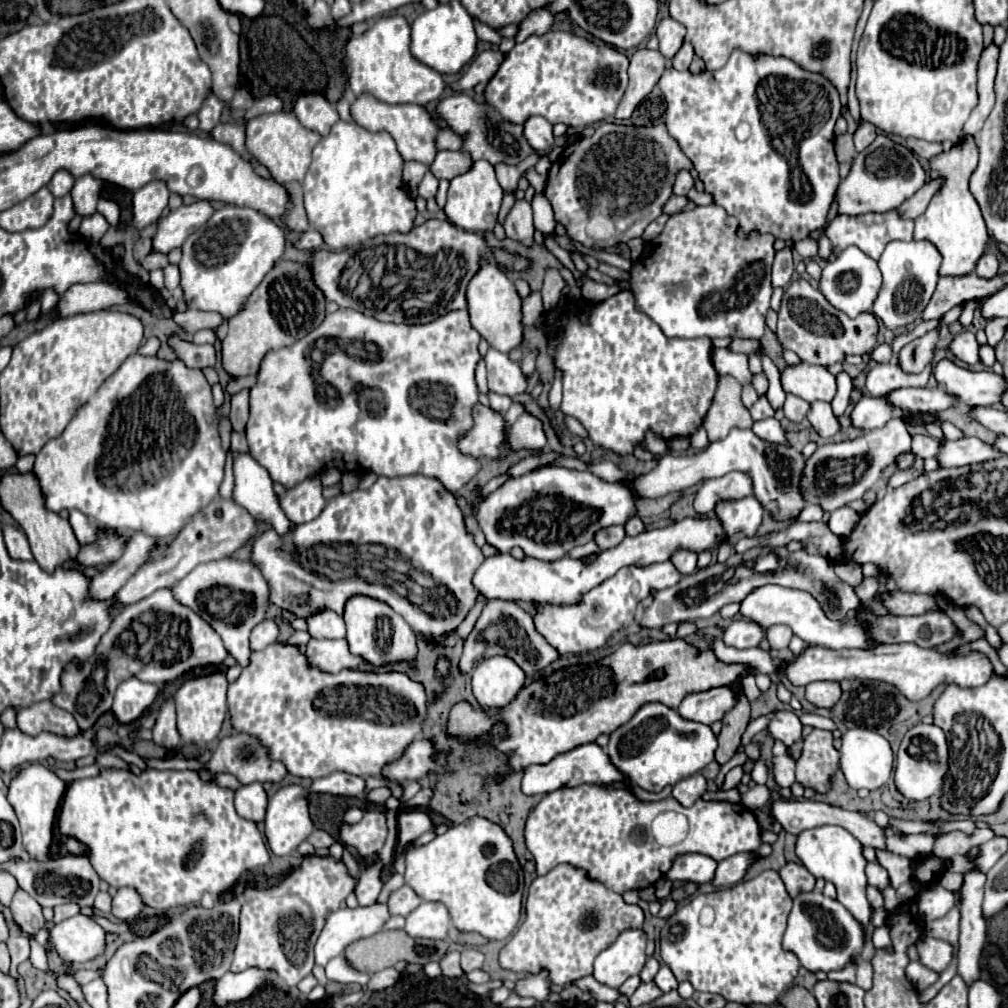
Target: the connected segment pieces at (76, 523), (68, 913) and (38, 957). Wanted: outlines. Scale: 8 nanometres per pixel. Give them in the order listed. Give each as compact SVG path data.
M71 510L69 512L69 522L75 535L77 535L77 541L81 545L85 543L95 543L97 541L97 535L99 535L99 525L95 521L91 521L85 513L81 513L79 510Z
M67 903L67 905L57 905L53 911L55 911L53 923L57 925L57 923L61 923L61 921L73 917L73 915L77 915L77 913L79 913L79 907L77 907L75 903Z
M33 935L29 937L29 943L31 943L31 957L29 957L29 959L31 959L31 963L33 963L37 969L41 969L41 971L49 971L43 945L39 945L39 943L37 943L37 939L35 939Z

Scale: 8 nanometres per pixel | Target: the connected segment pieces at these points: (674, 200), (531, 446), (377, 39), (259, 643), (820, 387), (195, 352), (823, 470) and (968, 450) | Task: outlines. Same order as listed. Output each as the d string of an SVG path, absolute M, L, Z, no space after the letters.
M673 195L673 197L667 201L667 205L663 207L663 211L665 211L667 215L673 215L673 213L679 213L681 209L685 209L687 203L689 203L687 197L677 197L677 195Z
M523 413L509 431L509 445L515 453L531 453L539 451L545 445L545 433L539 419L529 413Z
M381 17L371 25L363 35L351 37L345 49L345 67L349 73L349 87L355 97L371 93L377 101L397 105L397 103L415 103L415 105L429 105L443 95L445 81L441 73L433 71L431 67L419 63L409 51L411 27L409 23L399 17Z
M265 619L253 627L253 635L249 635L251 651L263 651L269 643L275 643L279 637L279 627L273 619Z
M807 363L787 367L781 377L781 385L785 393L793 393L809 403L817 399L831 403L837 391L835 377L827 369L817 365L807 365Z
M177 337L171 339L171 345L177 351L177 357L193 369L205 369L205 367L215 367L217 363L217 351L213 345L195 345L195 343L187 343L181 341Z
M895 415L883 427L873 429L873 431L867 431L865 435L861 435L861 437L857 437L853 441L829 443L829 445L819 447L815 451L815 455L807 459L807 467L805 467L803 479L801 479L801 493L803 493L803 497L805 497L807 503L817 503L825 511L835 511L835 509L839 509L839 507L843 507L843 505L859 499L867 489L877 487L883 469L895 459L895 455L899 455L903 451L909 451L909 449L911 449L911 435L907 431L907 421L905 421L903 415Z
M965 437L959 441L945 441L937 457L943 467L965 467L965 465L977 465L991 459L999 459L1003 455L993 445L983 443L977 437Z

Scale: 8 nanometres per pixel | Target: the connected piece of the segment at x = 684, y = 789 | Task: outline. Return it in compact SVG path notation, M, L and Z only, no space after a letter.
M701 773L697 775L691 775L691 777L685 777L681 779L675 787L673 787L673 797L683 805L683 807L689 807L693 805L697 799L701 799L701 795L705 793L705 777Z

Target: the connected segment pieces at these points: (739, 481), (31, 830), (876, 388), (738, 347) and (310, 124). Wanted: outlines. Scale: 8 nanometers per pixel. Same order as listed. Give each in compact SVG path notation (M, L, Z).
M733 471L719 479L707 479L703 481L701 489L695 495L693 507L697 515L709 515L715 511L715 505L721 501L735 501L751 495L753 483L745 473Z
M31 763L25 769L21 769L9 785L7 799L13 805L17 819L21 823L23 847L37 861L49 859L49 851L51 851L51 843L53 843L53 825L55 825L57 809L59 809L65 789L67 789L67 783L63 779L59 779L53 771L49 771L49 767L43 767L39 763Z
M879 363L877 367L869 369L865 391L873 397L883 397L895 389L925 387L931 377L933 367L928 364L919 375L905 375L897 363Z
M734 338L729 345L729 349L735 353L744 353L749 356L750 354L755 354L757 351L761 350L761 343L758 340L748 340Z
M301 95L293 105L293 113L303 127L321 135L329 135L333 123L339 121L335 105L321 95Z

